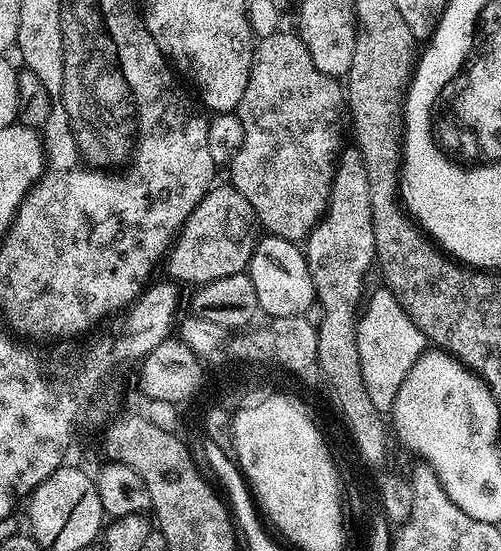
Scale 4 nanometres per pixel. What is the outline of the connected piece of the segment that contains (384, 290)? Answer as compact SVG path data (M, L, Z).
M379 285L379 288L370 295L371 292L366 296L365 306L355 325L357 357L361 377L365 383L365 393L369 393L369 401L373 401L378 411L387 413L391 410L393 396L399 387L399 382L407 375L408 369L429 344L421 329L413 325L405 309L401 309L401 305L386 285Z

